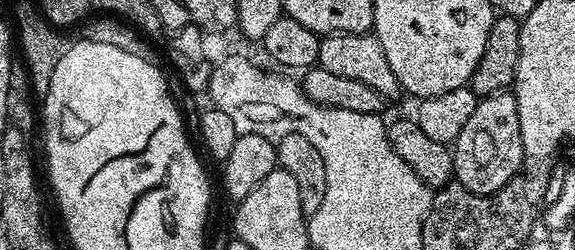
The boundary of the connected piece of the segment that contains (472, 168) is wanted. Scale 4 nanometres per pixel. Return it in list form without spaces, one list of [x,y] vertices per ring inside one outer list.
[[[501,92],[499,94],[486,94],[477,101],[474,113],[462,132],[458,132],[456,141],[451,147],[452,151],[452,173],[455,181],[465,186],[475,194],[493,194],[498,192],[508,181],[521,173],[520,165],[525,165],[526,159],[522,148],[522,128],[518,120],[518,104],[516,95],[512,92]]]

